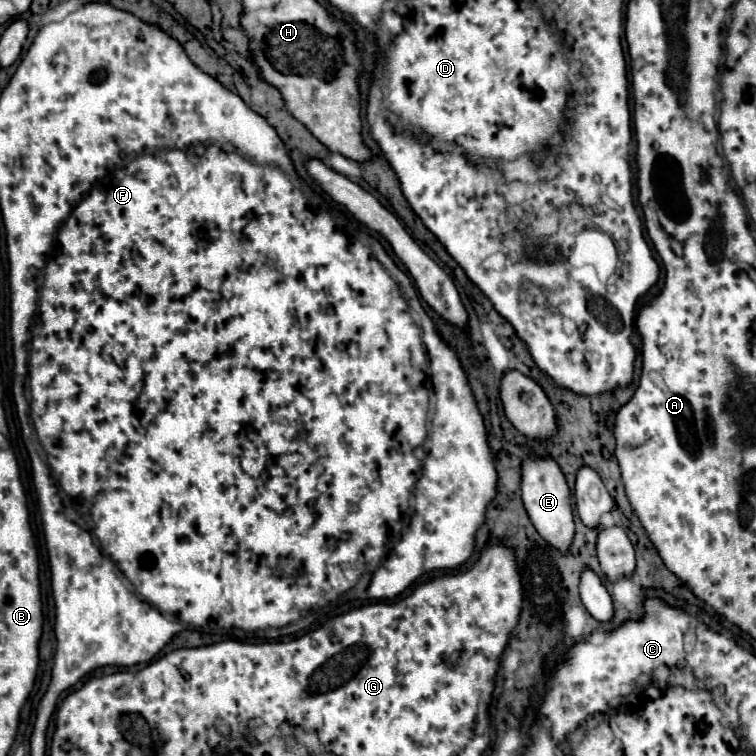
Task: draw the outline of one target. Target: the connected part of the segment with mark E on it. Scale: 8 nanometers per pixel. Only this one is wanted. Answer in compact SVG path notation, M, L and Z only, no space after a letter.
M534 455L534 457L528 457L526 461L522 461L522 501L524 501L528 517L534 523L536 531L552 547L566 551L574 537L570 489L568 489L562 469L558 469L558 463L550 455L546 455L546 457Z

